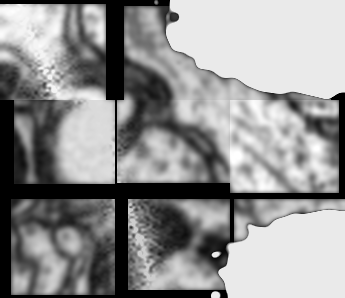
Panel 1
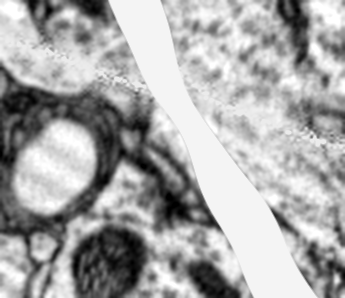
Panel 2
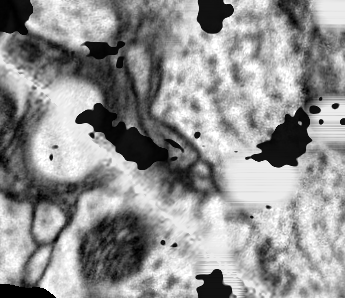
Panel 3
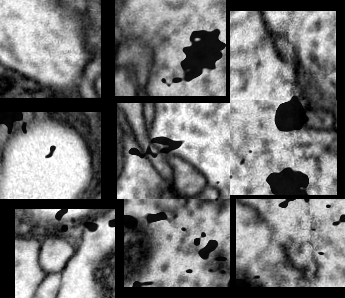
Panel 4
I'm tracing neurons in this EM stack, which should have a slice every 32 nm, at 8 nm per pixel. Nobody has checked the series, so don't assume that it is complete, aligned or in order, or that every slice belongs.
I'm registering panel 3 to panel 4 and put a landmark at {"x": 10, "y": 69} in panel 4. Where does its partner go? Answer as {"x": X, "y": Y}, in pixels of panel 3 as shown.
{"x": 34, "y": 36}

